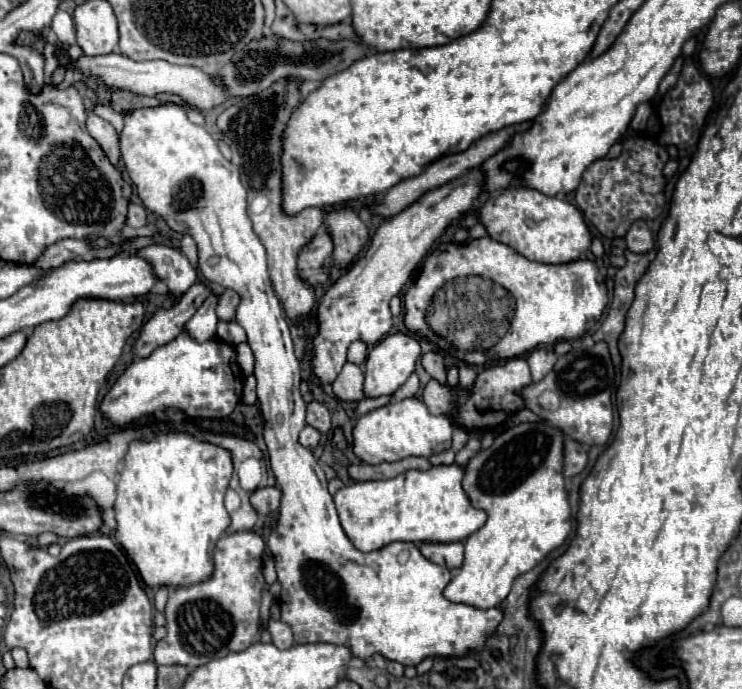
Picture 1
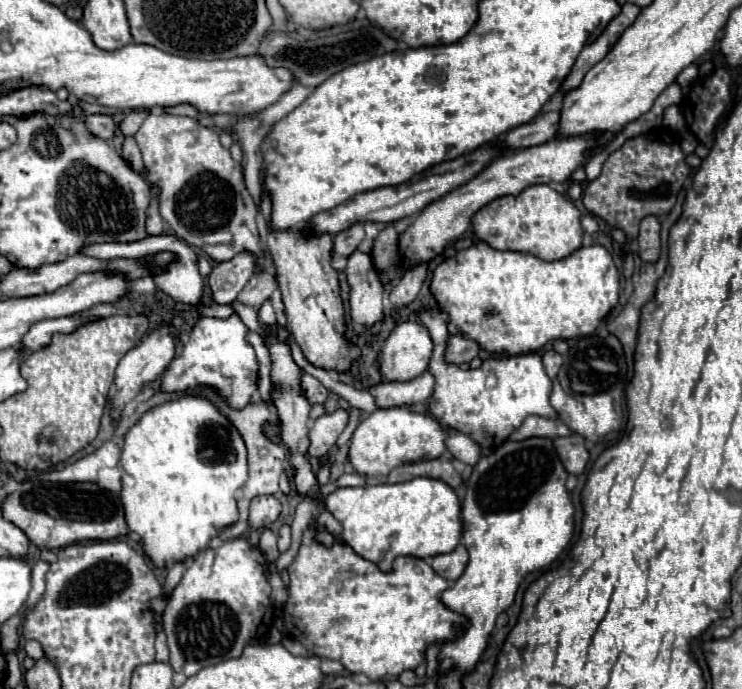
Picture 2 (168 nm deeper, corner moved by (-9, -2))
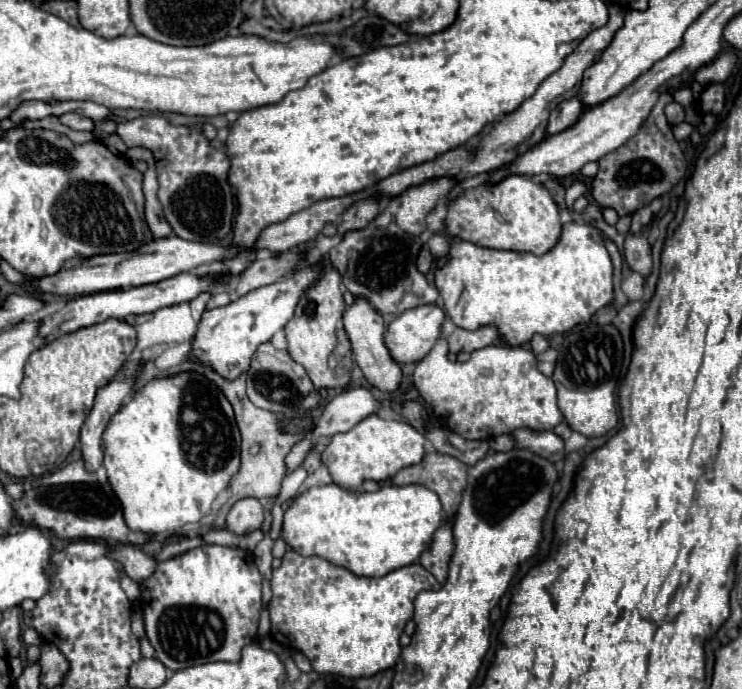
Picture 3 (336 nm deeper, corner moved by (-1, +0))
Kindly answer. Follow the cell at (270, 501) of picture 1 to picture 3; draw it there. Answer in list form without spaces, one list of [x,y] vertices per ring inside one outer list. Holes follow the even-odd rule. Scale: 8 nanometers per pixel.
[[[253,497],[239,499],[227,515],[227,529],[233,531],[235,535],[247,535],[259,529],[261,523],[263,523],[263,505],[259,499]]]

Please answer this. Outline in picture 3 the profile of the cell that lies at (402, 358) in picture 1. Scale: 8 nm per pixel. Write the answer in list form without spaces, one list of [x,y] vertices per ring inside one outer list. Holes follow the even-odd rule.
[[[421,305],[389,323],[385,345],[397,363],[421,361],[439,339],[445,311],[439,305]]]

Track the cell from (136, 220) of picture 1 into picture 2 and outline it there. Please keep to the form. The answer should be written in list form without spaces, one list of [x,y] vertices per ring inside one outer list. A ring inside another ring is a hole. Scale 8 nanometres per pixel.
[[[153,197],[151,205],[147,209],[147,233],[161,235],[163,231],[165,231],[165,227],[163,227],[163,217],[159,215],[159,199]]]

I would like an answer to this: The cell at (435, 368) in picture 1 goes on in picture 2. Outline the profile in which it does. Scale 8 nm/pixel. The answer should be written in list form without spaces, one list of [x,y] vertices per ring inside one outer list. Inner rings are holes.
[[[451,335],[449,343],[447,343],[447,351],[445,357],[451,363],[469,363],[473,357],[479,355],[479,343],[469,339],[469,337],[461,337],[461,335]]]

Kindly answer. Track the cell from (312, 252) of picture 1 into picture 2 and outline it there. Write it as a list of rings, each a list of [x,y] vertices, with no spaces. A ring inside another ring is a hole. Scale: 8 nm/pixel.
[[[357,223],[357,225],[351,225],[349,229],[341,231],[335,235],[335,247],[333,247],[333,257],[341,257],[341,255],[351,255],[357,245],[363,241],[365,237],[365,229],[363,229],[365,223]]]

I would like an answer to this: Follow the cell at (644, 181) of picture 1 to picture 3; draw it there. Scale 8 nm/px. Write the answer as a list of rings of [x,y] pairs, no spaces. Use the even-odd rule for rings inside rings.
[[[663,105],[653,107],[649,119],[641,125],[641,129],[625,145],[607,153],[597,163],[599,171],[591,185],[591,197],[601,209],[615,209],[619,217],[633,215],[643,205],[637,199],[639,193],[645,193],[645,201],[653,201],[669,193],[685,177],[687,171],[687,159],[673,137],[671,125],[663,115]]]

